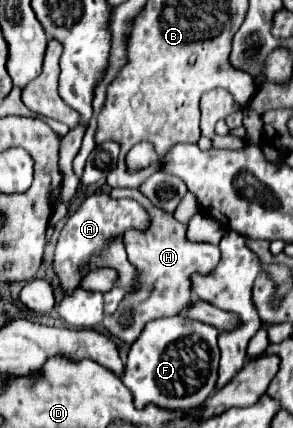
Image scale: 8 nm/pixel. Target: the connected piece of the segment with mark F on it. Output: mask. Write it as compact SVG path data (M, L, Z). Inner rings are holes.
M185 316L149 322L129 350L123 374L125 386L133 392L135 406L143 408L147 402L153 402L161 408L193 408L213 394L217 388L219 364L217 334L217 328Z

